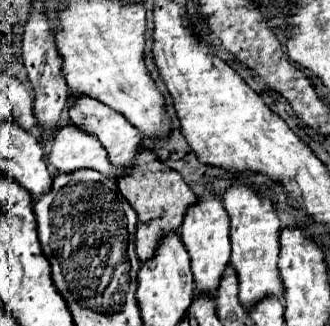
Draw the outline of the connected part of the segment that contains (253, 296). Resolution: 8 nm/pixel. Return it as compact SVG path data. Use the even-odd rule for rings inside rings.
M232 183L222 195L222 203L230 215L230 241L232 259L230 265L238 271L240 301L246 309L252 309L266 295L284 295L284 285L278 273L278 253L280 253L280 219L272 205L272 199L258 195L250 185Z

